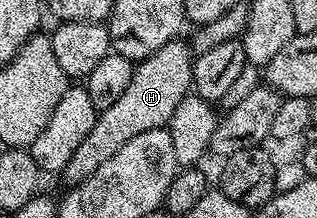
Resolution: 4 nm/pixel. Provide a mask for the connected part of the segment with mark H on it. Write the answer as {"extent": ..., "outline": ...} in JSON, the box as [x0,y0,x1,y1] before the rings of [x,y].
{"extent":[59,39,194,187],"outline":[[[174,39],[159,47],[155,55],[136,62],[127,91],[123,91],[122,97],[111,103],[111,107],[98,112],[95,127],[91,127],[87,139],[83,139],[83,143],[79,143],[75,150],[75,155],[71,155],[71,163],[67,163],[65,170],[59,174],[60,180],[65,180],[69,187],[78,185],[95,175],[95,171],[99,171],[99,167],[103,167],[103,163],[107,163],[107,159],[111,159],[111,155],[115,155],[115,151],[123,147],[123,143],[131,143],[135,135],[166,128],[171,115],[175,115],[175,107],[179,107],[179,103],[190,96],[194,56],[192,48],[186,42],[184,45],[181,39]]]}

